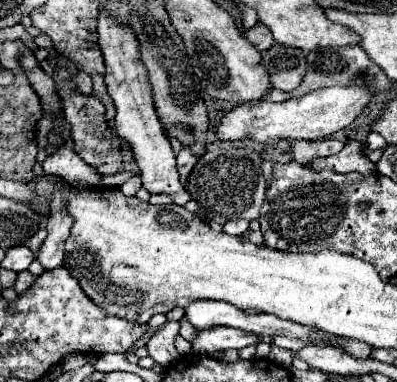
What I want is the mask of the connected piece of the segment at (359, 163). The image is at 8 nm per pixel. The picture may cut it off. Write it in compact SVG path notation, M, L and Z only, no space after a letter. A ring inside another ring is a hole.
M349 141L339 153L331 157L313 159L307 167L313 171L333 169L335 173L349 173L349 171L357 171L361 175L375 173L375 163L367 159L367 155L363 153L363 145L359 141Z

